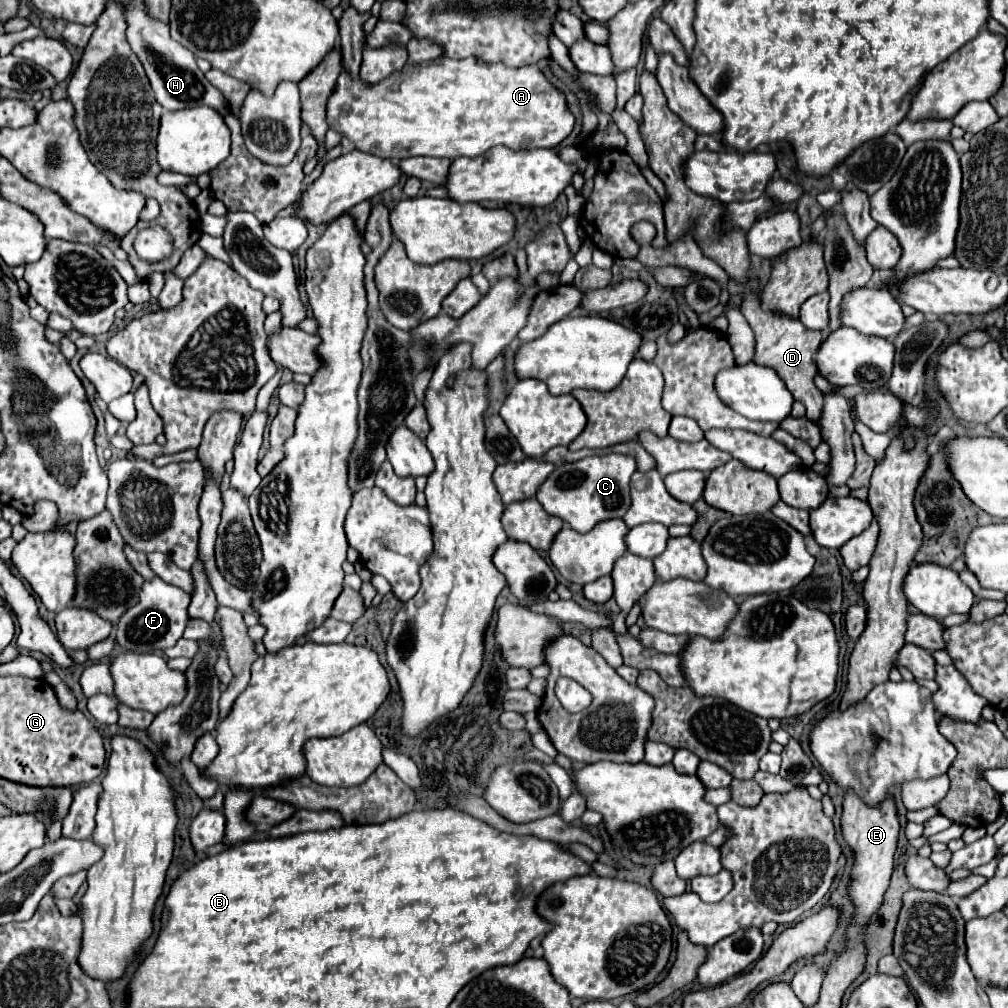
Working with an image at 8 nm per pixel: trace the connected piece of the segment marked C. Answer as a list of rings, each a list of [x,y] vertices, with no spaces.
[[[603,454],[563,464],[539,488],[537,500],[549,512],[559,516],[577,532],[589,532],[595,524],[609,518],[623,518],[631,506],[629,480],[635,472],[635,460],[627,454]]]

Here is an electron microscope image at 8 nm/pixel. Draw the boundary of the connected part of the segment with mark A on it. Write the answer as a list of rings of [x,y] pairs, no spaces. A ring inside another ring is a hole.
[[[469,56],[463,60],[439,58],[427,64],[405,66],[401,74],[397,72],[377,84],[365,84],[361,78],[351,78],[343,70],[327,100],[327,124],[331,130],[349,138],[357,150],[399,162],[409,156],[475,158],[499,144],[513,150],[555,148],[571,134],[575,118],[567,110],[563,94],[543,78],[535,64],[509,68],[501,62],[491,64]]]

